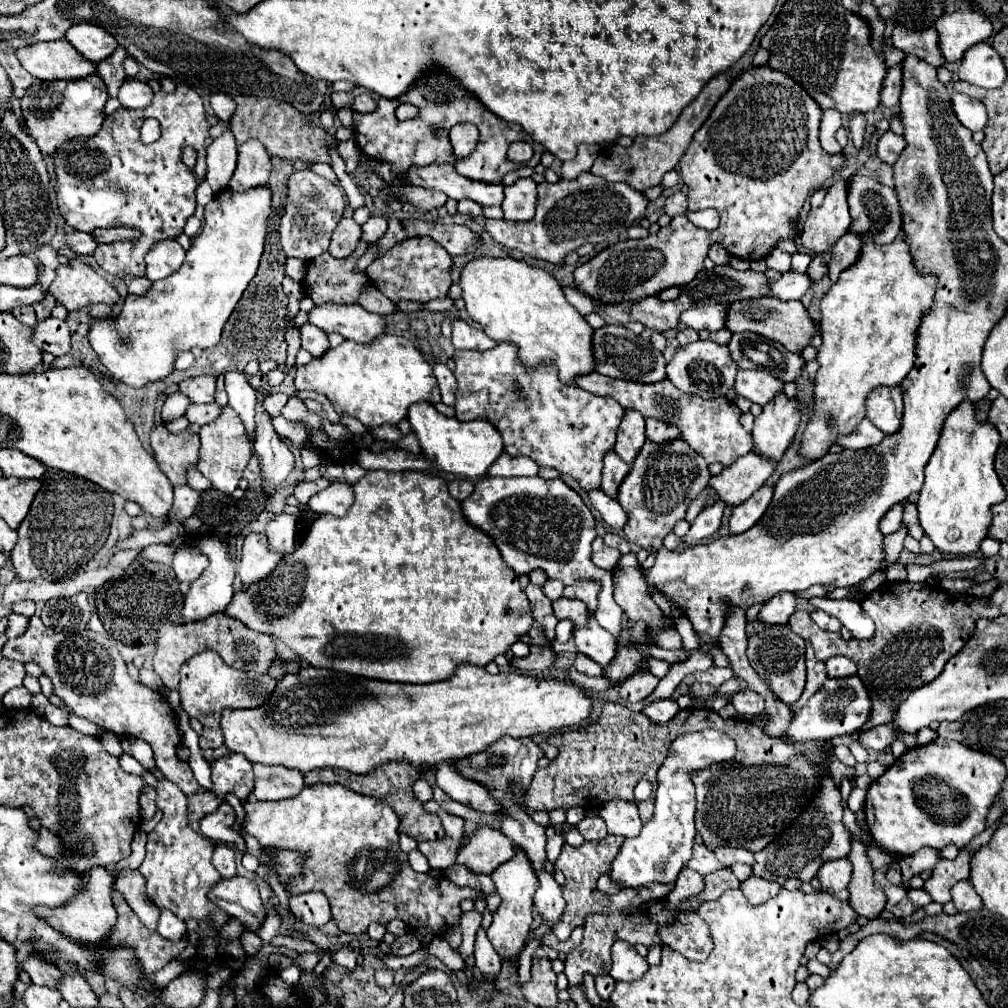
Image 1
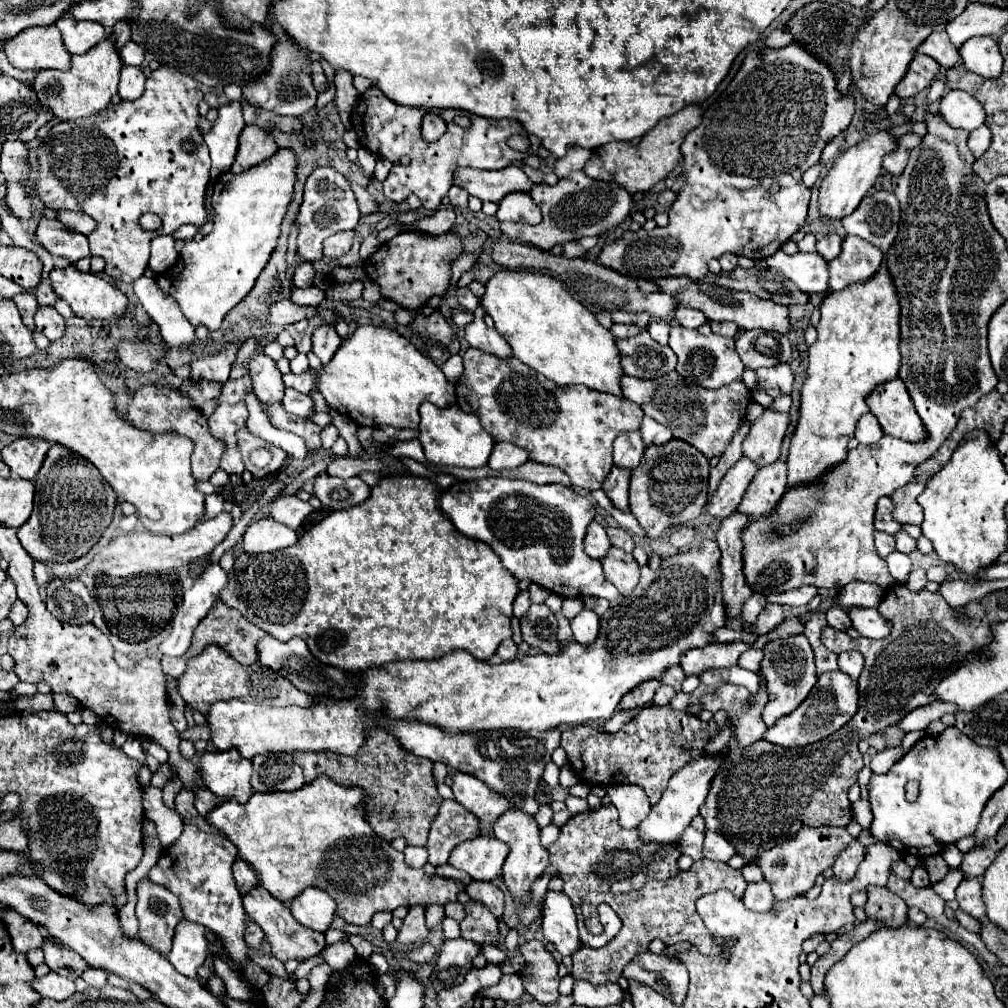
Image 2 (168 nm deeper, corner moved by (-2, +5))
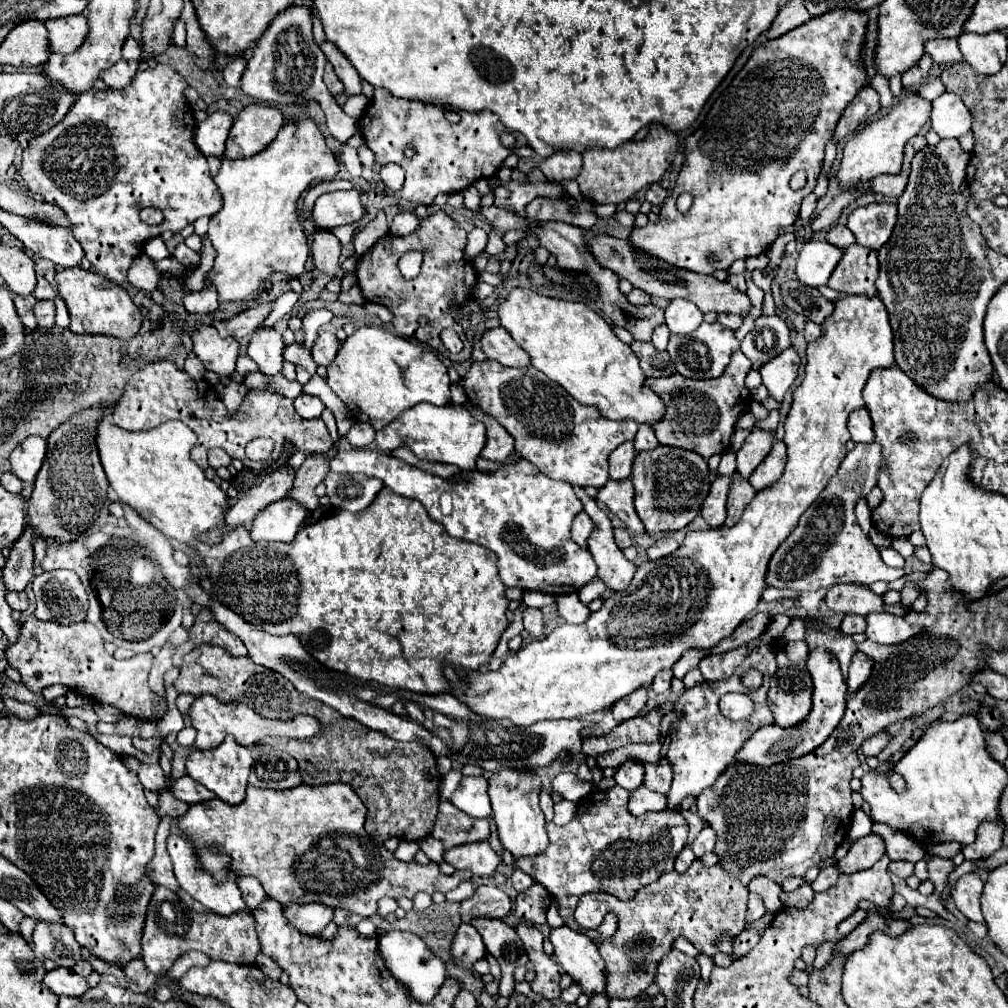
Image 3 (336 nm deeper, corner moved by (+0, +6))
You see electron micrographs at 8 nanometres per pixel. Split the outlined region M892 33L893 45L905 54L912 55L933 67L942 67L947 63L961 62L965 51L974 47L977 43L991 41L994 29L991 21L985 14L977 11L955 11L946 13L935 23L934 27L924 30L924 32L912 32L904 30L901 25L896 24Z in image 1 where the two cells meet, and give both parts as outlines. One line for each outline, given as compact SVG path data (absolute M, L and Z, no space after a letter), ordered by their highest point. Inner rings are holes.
M977 11L946 13L935 23L939 48L947 63L961 62L965 51L977 43L991 41L994 29L985 14Z
M898 24L894 28L892 42L899 51L923 59L933 67L939 68L945 65L945 57L939 48L939 34L934 27L924 32L904 30Z

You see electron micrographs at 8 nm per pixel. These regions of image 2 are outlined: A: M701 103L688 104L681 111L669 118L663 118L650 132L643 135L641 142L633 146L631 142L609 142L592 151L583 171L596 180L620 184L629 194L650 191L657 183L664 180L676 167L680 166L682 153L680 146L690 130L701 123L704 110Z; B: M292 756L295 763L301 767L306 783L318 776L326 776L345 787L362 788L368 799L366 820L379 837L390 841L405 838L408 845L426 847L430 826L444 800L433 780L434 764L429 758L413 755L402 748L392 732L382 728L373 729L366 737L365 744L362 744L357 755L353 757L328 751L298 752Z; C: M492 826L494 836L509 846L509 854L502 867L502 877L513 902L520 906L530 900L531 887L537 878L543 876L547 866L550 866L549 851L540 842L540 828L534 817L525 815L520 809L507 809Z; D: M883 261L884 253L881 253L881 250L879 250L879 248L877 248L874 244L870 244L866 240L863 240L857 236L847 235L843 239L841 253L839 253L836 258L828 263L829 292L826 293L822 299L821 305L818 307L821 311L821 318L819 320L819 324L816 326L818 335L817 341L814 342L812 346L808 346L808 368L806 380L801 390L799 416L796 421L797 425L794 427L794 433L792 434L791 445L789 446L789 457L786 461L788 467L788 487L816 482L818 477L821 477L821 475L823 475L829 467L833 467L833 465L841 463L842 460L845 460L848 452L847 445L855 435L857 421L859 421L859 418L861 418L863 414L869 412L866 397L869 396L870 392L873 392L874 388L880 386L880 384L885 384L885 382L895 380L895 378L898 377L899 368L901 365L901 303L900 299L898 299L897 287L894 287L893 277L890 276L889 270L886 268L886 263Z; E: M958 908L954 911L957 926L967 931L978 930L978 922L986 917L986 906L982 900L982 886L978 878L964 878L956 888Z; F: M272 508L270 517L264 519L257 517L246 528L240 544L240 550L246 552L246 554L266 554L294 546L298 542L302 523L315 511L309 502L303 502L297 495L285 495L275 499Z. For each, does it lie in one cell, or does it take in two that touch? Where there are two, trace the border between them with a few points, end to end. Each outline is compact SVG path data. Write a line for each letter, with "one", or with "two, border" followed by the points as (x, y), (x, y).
A: one
B: one
C: one
D: two, border (883, 262), (870, 278), (861, 282), (852, 282), (839, 290), (829, 291)
E: two, border (959, 907), (971, 915), (977, 923)
F: two, border (270, 517), (284, 524), (298, 532)

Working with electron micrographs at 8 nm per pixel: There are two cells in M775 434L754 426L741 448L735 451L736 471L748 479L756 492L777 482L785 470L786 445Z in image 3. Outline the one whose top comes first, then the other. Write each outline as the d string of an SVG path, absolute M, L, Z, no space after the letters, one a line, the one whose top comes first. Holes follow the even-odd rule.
M754 426L751 434L747 436L747 440L742 443L741 448L735 451L735 455L737 456L736 471L744 479L749 480L753 471L767 457L769 451L771 451L771 447L773 447L775 434L775 432L764 431L764 429L758 429Z
M774 438L773 447L769 451L767 457L762 463L757 466L751 477L749 483L754 487L756 492L770 487L777 482L783 475L786 464L786 445L784 441Z

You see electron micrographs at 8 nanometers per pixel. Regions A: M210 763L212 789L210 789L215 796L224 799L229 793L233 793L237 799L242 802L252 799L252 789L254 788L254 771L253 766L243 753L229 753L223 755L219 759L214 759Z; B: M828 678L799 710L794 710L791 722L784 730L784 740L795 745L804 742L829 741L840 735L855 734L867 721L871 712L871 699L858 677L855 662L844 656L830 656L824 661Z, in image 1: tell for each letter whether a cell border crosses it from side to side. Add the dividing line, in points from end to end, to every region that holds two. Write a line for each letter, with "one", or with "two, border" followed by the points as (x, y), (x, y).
A: one
B: two, border (857, 675), (842, 676), (828, 678)

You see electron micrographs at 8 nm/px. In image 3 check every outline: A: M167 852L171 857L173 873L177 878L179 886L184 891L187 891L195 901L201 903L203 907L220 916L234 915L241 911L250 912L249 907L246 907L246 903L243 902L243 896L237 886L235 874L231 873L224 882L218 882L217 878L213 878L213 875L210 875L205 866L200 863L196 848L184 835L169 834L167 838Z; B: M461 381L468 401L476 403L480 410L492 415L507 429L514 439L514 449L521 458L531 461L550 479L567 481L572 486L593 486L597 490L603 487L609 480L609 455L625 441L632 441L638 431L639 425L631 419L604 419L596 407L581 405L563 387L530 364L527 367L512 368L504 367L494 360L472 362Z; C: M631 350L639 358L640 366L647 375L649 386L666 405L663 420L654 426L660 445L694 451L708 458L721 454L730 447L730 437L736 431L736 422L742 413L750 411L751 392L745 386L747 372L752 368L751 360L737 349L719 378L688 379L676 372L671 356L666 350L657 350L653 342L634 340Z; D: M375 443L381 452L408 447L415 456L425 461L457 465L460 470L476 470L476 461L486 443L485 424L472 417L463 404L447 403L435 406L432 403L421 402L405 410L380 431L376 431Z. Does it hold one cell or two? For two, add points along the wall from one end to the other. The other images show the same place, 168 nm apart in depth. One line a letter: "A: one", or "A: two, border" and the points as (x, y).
A: one
B: one
C: two, border (676, 372), (667, 376), (648, 378)
D: one

